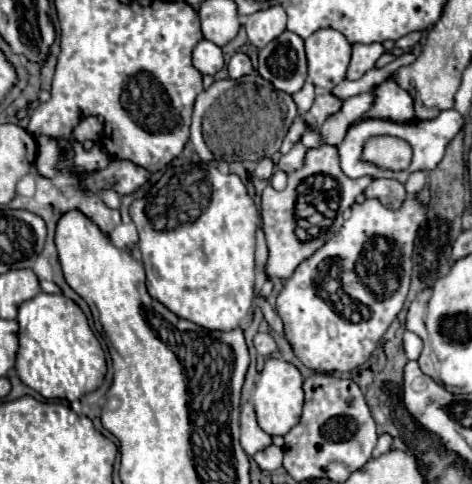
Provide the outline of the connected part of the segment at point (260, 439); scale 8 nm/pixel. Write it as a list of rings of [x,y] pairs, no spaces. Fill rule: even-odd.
[[[246,403],[246,405],[242,407],[242,413],[240,413],[240,429],[242,429],[242,435],[240,435],[242,449],[244,449],[250,457],[256,455],[258,451],[264,451],[266,447],[272,445],[272,437],[258,427],[258,423],[256,423],[256,413],[254,413],[254,409],[252,409],[250,403]]]

